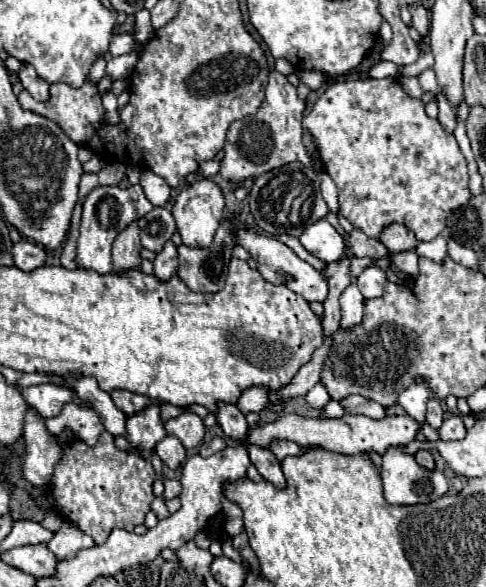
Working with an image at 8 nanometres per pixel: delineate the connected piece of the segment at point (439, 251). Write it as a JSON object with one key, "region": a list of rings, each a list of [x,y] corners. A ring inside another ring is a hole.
{"region":[[[437,236],[435,240],[431,242],[419,242],[417,246],[417,256],[423,256],[423,258],[429,258],[433,262],[443,262],[447,258],[447,238],[445,236]]]}

